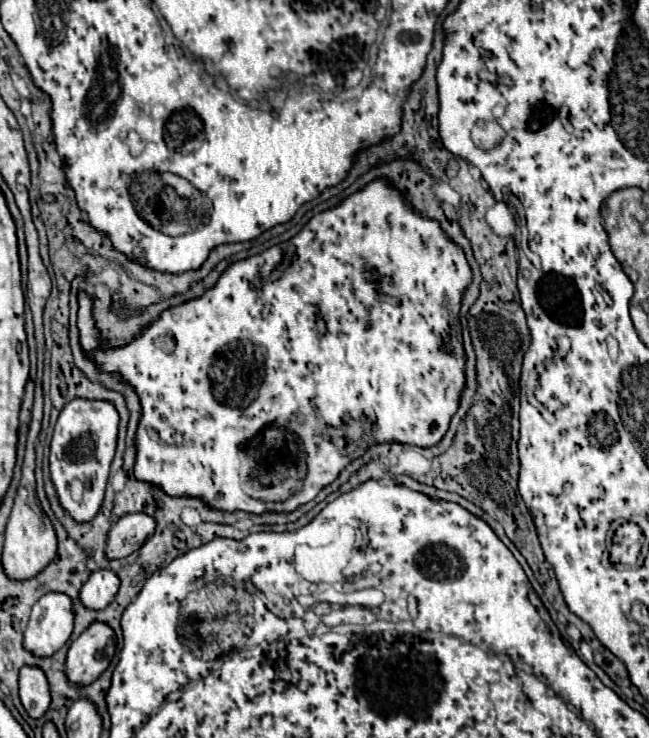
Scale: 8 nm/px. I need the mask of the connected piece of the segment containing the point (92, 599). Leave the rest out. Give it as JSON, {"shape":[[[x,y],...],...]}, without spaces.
{"shape":[[[94,571],[80,589],[80,601],[92,611],[106,609],[118,593],[118,577],[112,571]]]}

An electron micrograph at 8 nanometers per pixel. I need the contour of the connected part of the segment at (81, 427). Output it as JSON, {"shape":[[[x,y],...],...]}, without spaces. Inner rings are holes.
{"shape":[[[74,399],[70,401],[54,427],[50,445],[50,477],[60,505],[76,523],[88,523],[100,511],[104,499],[104,485],[108,481],[110,463],[116,451],[118,437],[118,413],[112,403]],[[82,483],[82,497],[74,497],[72,485]]]}

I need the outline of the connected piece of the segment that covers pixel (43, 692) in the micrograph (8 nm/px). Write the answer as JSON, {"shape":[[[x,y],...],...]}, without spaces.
{"shape":[[[38,667],[20,669],[20,701],[32,719],[40,719],[50,707],[48,681]]]}

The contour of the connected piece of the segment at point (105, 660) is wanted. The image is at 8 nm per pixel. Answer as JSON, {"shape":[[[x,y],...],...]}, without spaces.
{"shape":[[[92,623],[68,649],[66,675],[68,681],[86,687],[94,683],[110,665],[116,651],[114,631],[104,623]]]}

